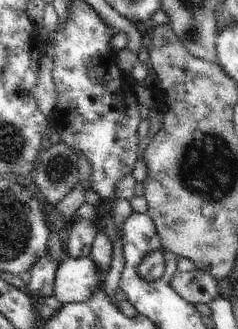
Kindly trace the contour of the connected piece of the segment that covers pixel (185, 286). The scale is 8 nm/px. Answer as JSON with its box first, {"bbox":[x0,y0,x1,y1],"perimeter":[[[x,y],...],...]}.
{"bbox":[171,267,218,305],"perimeter":[[[195,267],[189,272],[176,272],[171,279],[173,290],[188,303],[198,305],[198,303],[208,303],[218,293],[218,281],[207,271],[202,271]]]}

